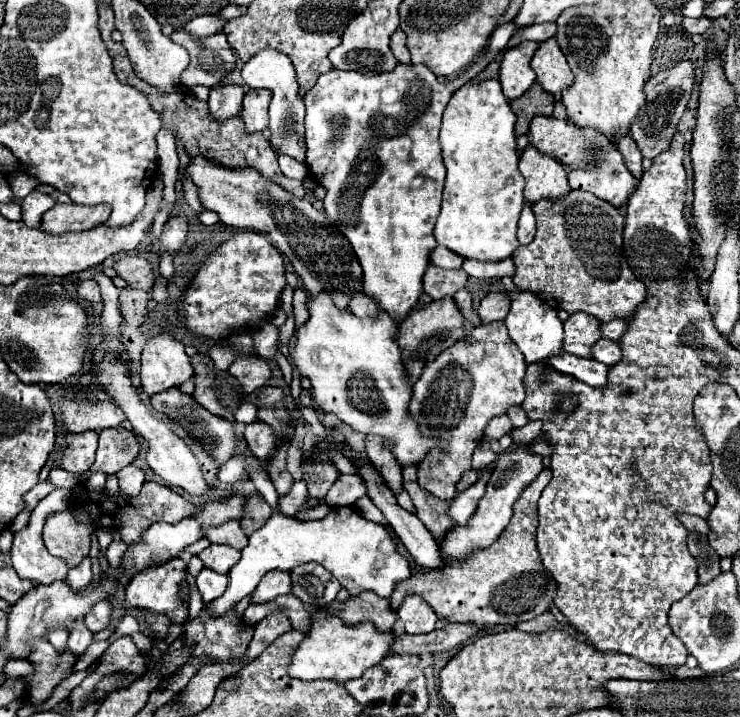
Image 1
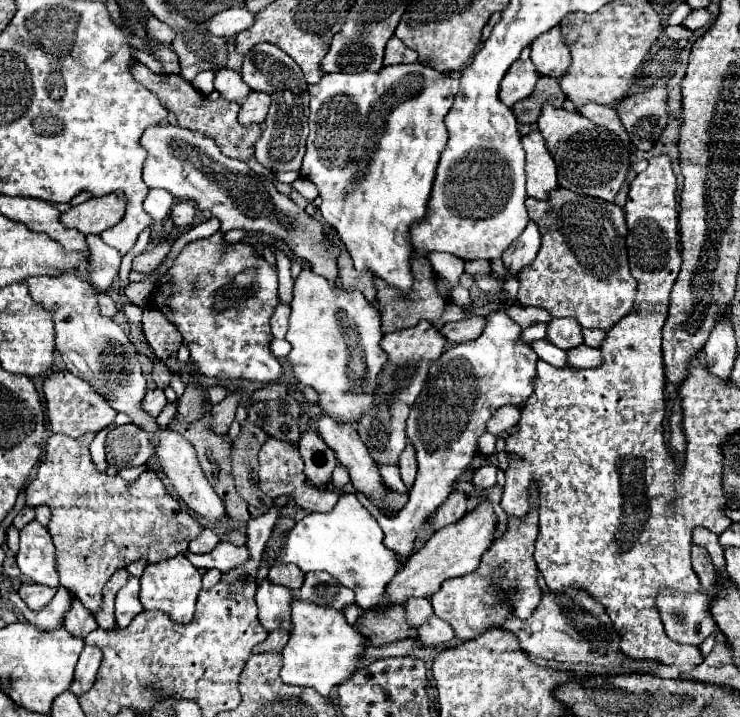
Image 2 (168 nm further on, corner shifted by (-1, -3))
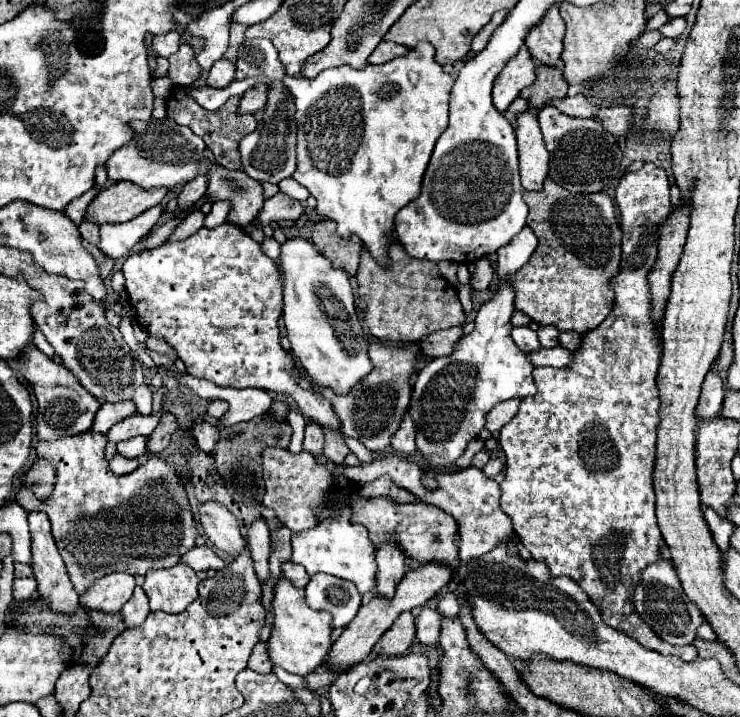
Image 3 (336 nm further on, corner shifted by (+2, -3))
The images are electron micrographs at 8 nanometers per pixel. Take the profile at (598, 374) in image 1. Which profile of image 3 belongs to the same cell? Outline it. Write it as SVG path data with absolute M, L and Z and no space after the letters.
M523 326L523 328L513 328L511 336L513 336L515 344L517 344L525 354L537 352L537 350L541 348L537 334L535 334L531 328L527 328L527 326Z

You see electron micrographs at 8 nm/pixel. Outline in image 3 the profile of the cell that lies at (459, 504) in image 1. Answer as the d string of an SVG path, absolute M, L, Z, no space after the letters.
M491 458L491 460L485 464L483 474L485 474L487 478L495 478L501 470L503 470L503 460L501 460L501 458Z

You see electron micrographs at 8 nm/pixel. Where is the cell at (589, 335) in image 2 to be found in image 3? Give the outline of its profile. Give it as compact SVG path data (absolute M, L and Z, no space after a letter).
M561 332L559 342L561 342L563 348L575 352L579 348L579 344L581 344L581 334L577 334L577 332Z

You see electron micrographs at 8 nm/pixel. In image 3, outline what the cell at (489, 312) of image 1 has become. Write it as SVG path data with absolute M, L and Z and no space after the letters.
M455 326L455 328L449 328L449 330L439 330L439 332L433 332L431 336L423 338L421 340L421 350L425 356L429 358L437 358L437 356L447 356L455 350L455 346L459 344L459 340L463 338L463 328Z

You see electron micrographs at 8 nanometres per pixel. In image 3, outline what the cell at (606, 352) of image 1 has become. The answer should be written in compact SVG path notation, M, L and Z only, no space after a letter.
M561 346L555 348L541 348L539 352L531 352L531 362L535 366L553 366L553 368L567 368L571 366L573 352Z

